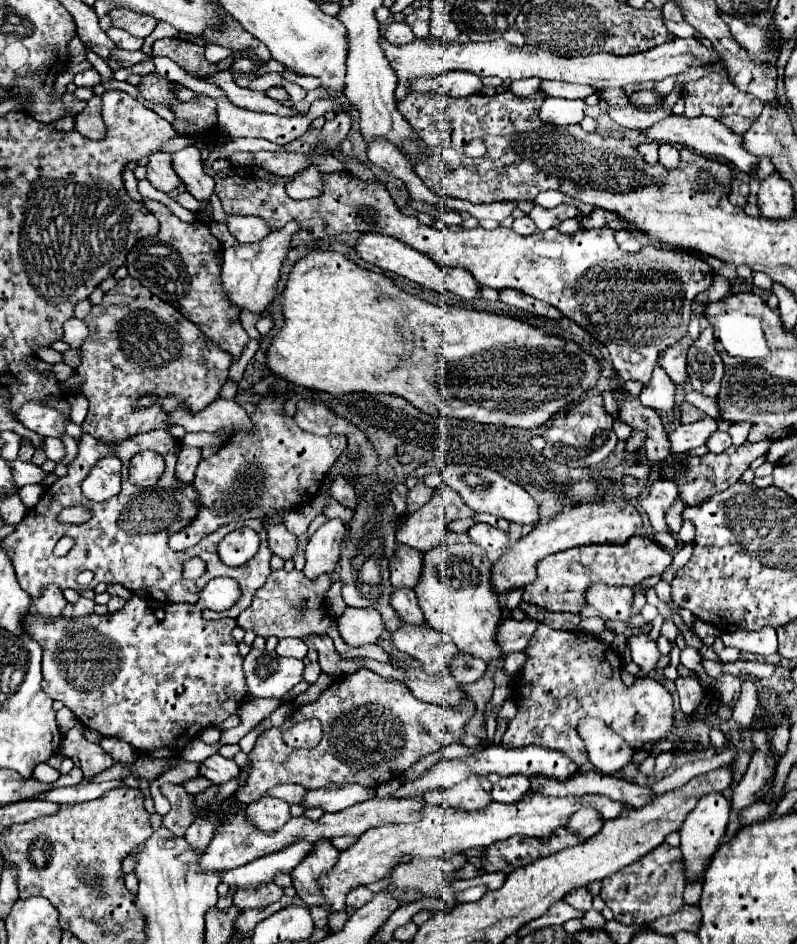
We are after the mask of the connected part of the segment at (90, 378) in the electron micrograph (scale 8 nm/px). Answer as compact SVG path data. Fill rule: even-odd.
M132 277L120 279L118 285L104 295L102 303L92 307L84 323L88 323L90 333L80 347L82 361L76 369L76 375L82 377L80 393L88 399L88 415L82 423L82 431L110 447L118 445L124 439L134 437L136 433L170 427L168 413L158 403L150 405L148 409L138 407L138 401L142 397L148 395L152 397L156 395L156 399L176 397L186 405L188 411L192 411L192 415L196 415L218 397L220 387L228 379L232 355L228 355L228 351L222 351L212 339L208 347L208 337L192 321L184 319L172 305L164 303L160 297L152 295L146 287L140 285L138 279Z

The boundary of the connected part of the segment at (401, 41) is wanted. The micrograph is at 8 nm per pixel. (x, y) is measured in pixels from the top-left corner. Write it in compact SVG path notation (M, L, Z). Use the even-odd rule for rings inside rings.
M392 23L392 25L388 25L388 29L386 29L386 35L384 35L392 45L408 45L408 43L412 43L416 37L414 37L414 33L412 33L412 29L406 25L406 23Z

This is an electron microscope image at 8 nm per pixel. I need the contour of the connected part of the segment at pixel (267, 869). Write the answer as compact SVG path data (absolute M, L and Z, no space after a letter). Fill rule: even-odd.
M298 839L294 843L290 843L288 847L262 855L242 867L230 869L230 871L222 871L220 873L220 881L226 883L228 887L234 889L258 889L264 887L268 883L274 883L274 877L280 873L292 873L296 869L296 865L300 865L310 851L314 849L314 841L306 841L306 839Z

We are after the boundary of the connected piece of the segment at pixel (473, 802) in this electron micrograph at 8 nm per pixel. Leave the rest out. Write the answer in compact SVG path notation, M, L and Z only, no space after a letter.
M474 773L454 787L440 791L426 791L424 799L426 803L438 803L444 807L464 807L464 809L480 809L486 807L488 801L492 801L492 797L480 787L480 777Z

